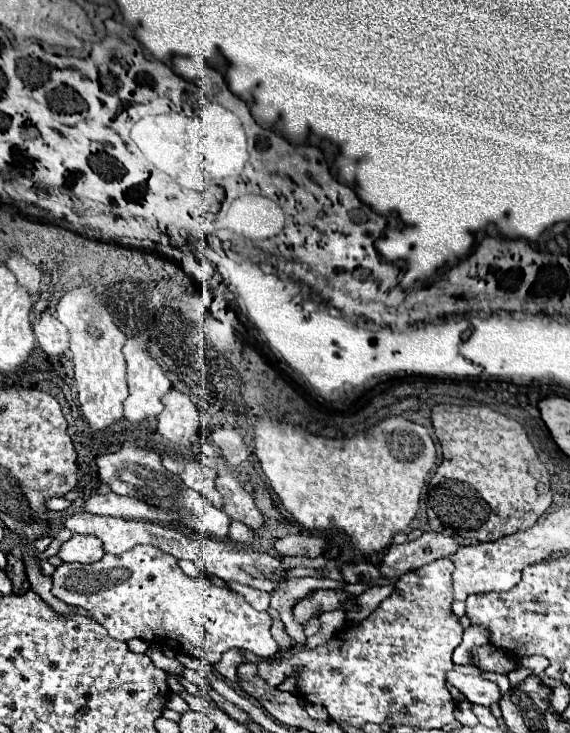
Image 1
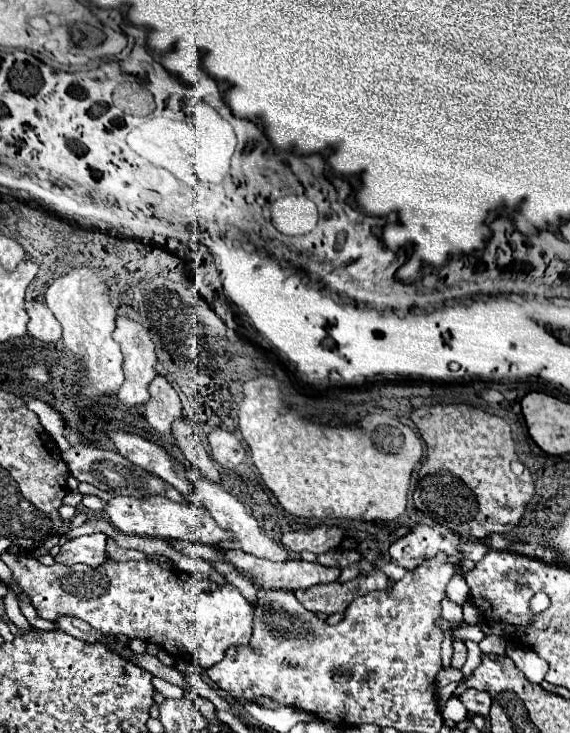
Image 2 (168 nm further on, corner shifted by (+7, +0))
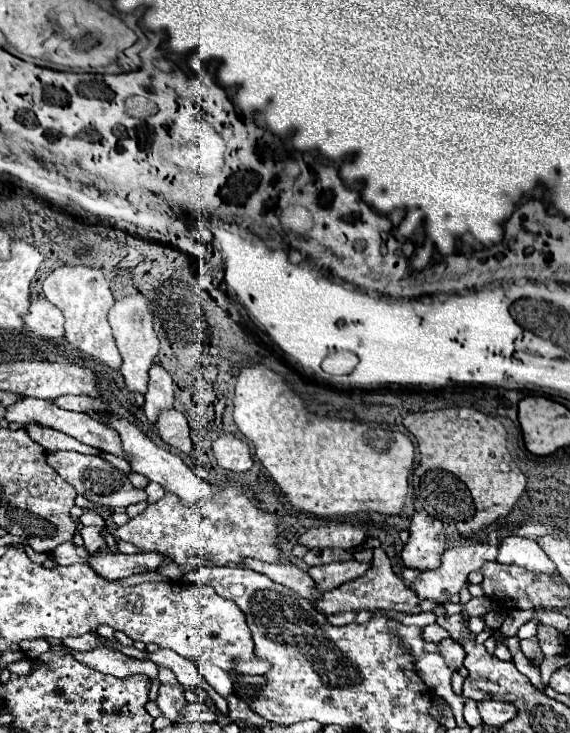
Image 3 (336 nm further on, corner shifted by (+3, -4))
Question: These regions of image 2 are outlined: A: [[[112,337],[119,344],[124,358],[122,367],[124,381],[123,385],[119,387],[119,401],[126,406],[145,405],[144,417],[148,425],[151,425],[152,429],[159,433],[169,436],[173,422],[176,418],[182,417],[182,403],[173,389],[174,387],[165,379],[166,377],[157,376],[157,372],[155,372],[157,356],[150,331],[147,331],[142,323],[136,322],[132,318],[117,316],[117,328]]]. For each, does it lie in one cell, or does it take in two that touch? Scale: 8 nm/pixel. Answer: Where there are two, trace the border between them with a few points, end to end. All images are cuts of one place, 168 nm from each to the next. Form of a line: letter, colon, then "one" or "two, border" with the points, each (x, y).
A: two, border (156, 375), (147, 387), (149, 397), (145, 404)

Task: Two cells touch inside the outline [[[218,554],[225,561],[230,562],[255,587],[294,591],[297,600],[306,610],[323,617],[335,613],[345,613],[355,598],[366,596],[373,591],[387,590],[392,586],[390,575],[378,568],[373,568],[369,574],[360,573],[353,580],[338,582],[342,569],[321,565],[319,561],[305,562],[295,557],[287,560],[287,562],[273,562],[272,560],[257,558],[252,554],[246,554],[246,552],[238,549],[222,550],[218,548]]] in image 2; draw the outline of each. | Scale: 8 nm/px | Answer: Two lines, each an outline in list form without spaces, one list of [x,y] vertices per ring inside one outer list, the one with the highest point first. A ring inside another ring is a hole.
[[[218,548],[218,554],[225,561],[230,562],[234,568],[257,588],[296,591],[318,584],[330,584],[331,582],[338,581],[342,571],[340,567],[324,566],[319,561],[305,562],[296,557],[287,560],[287,562],[273,562],[272,560],[257,558],[252,554],[246,554],[246,552],[238,549],[222,550]]]
[[[378,568],[369,574],[359,576],[347,582],[318,584],[310,588],[294,591],[297,600],[306,610],[319,616],[328,617],[335,613],[345,613],[351,602],[373,591],[387,590],[392,586],[390,575]]]

